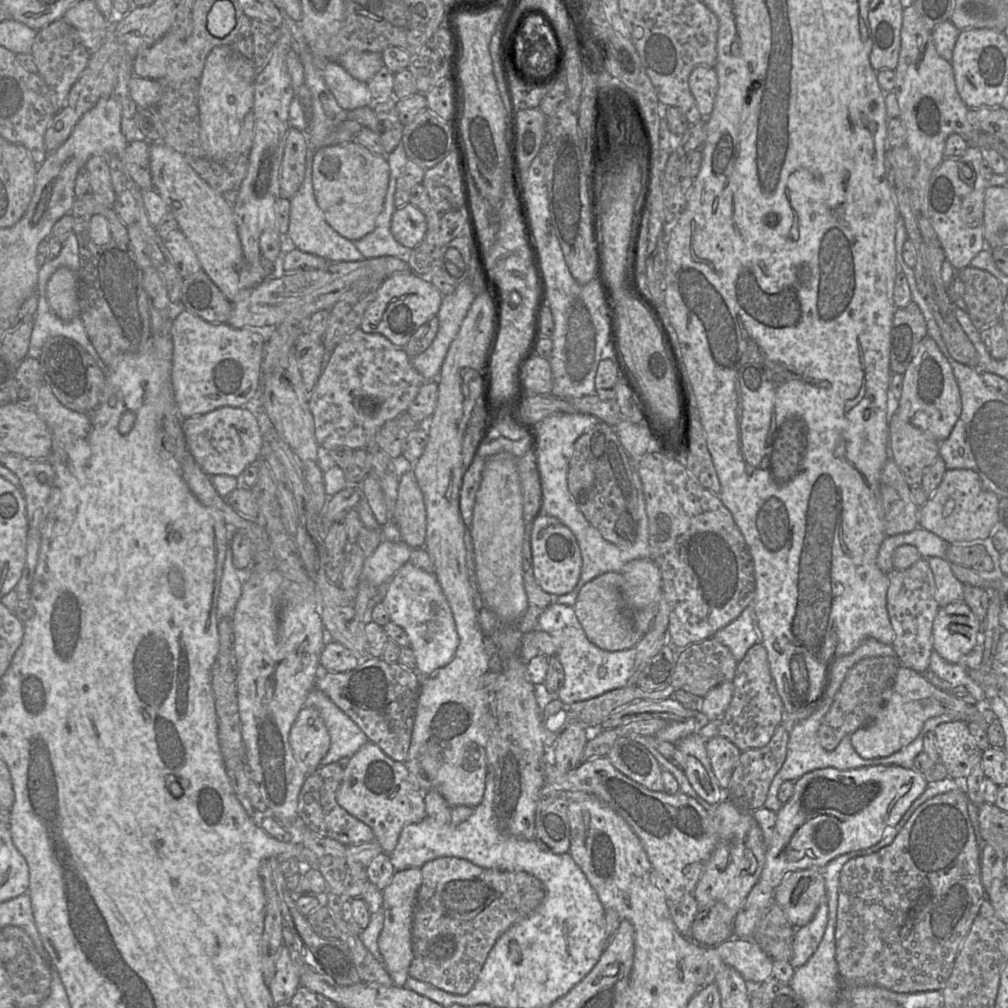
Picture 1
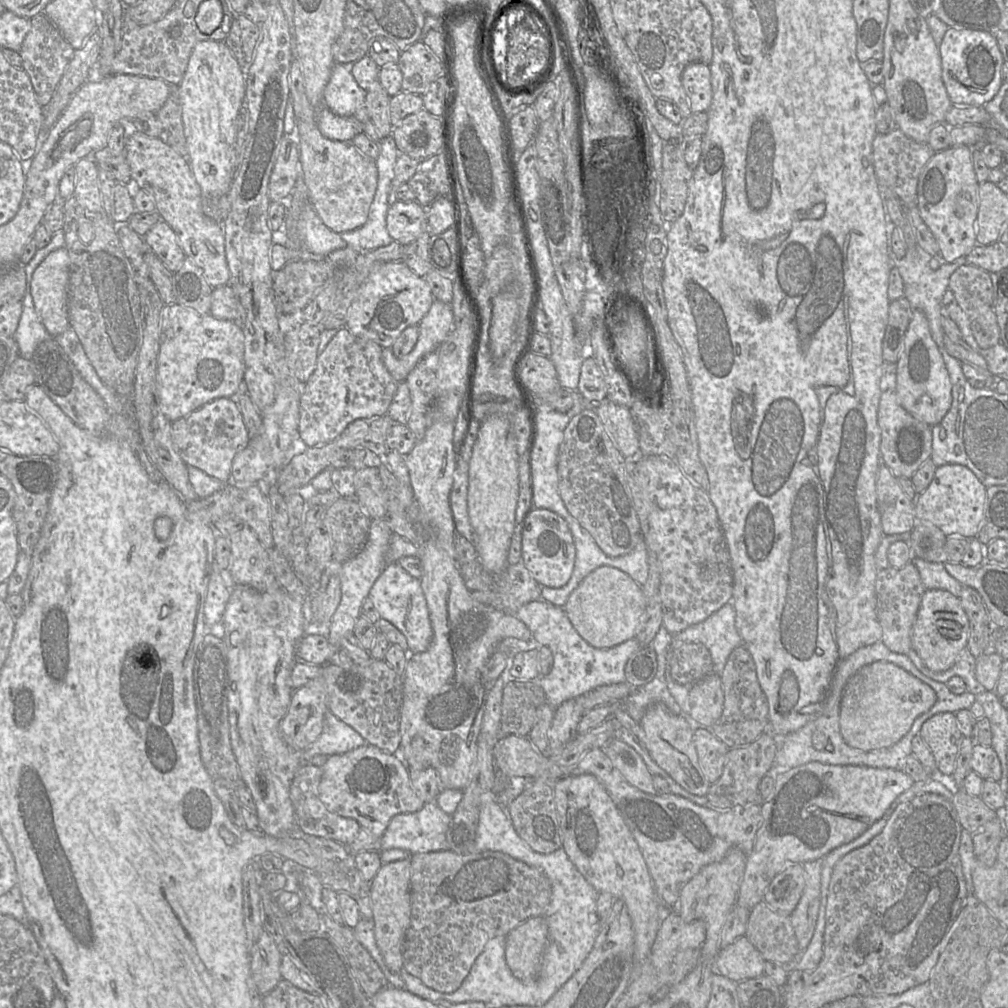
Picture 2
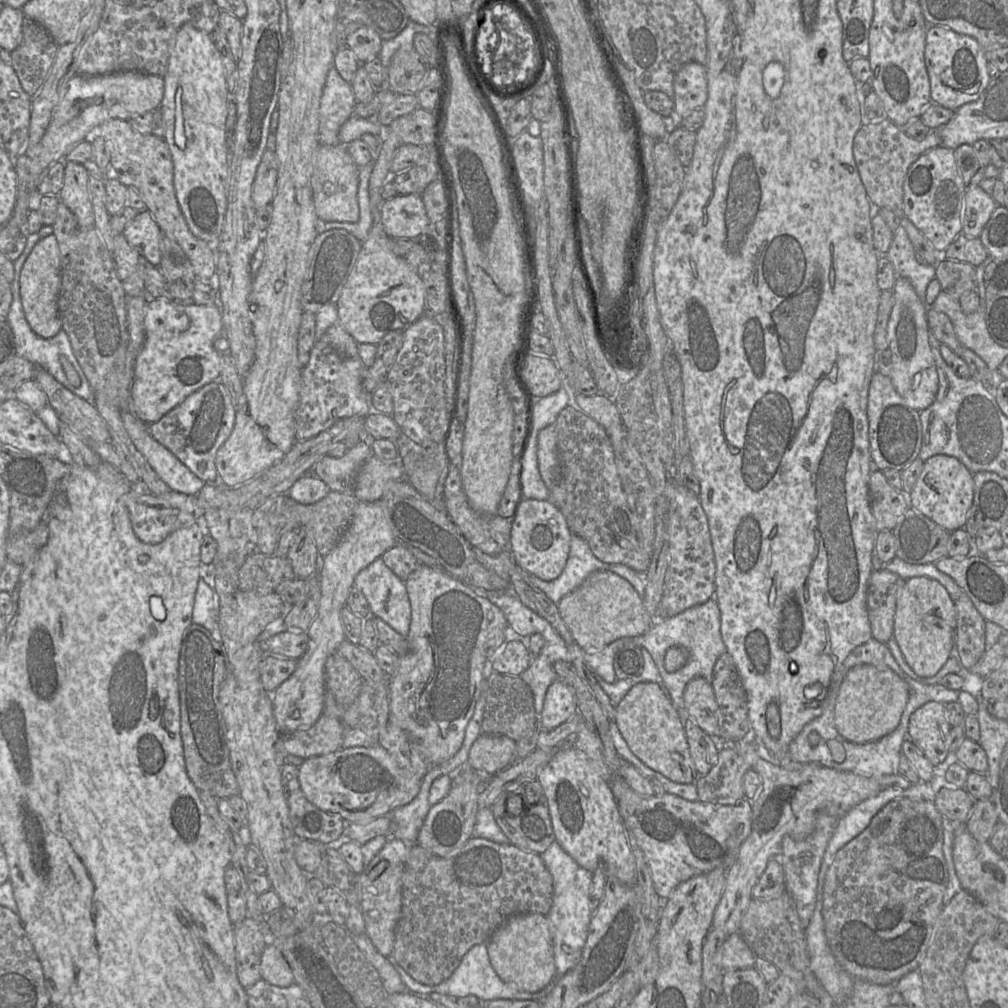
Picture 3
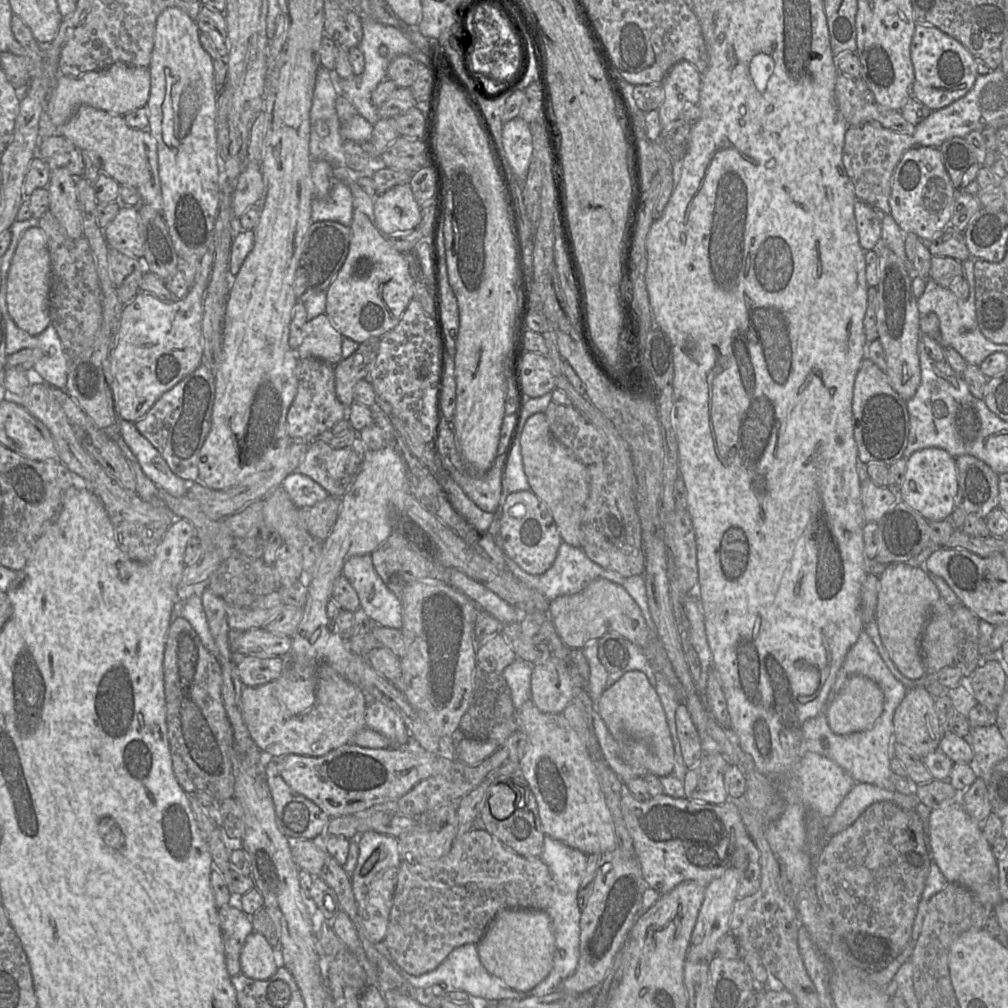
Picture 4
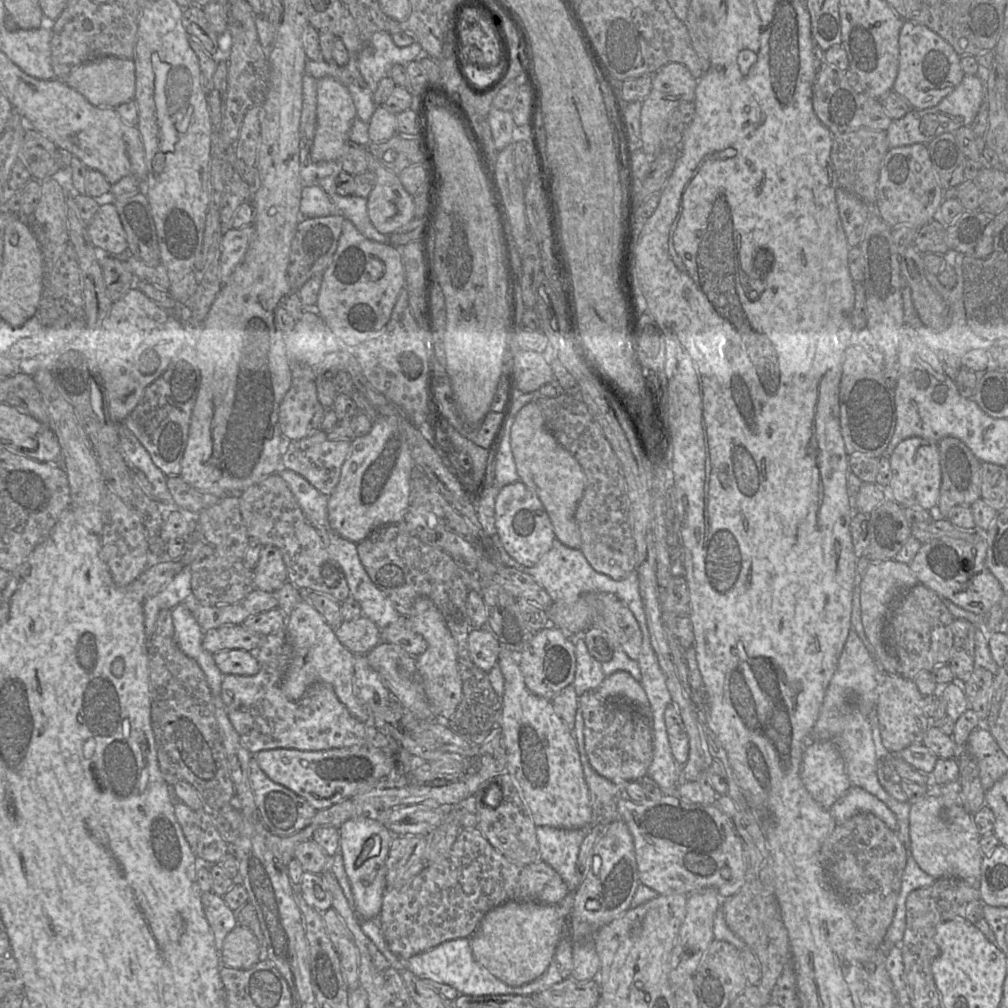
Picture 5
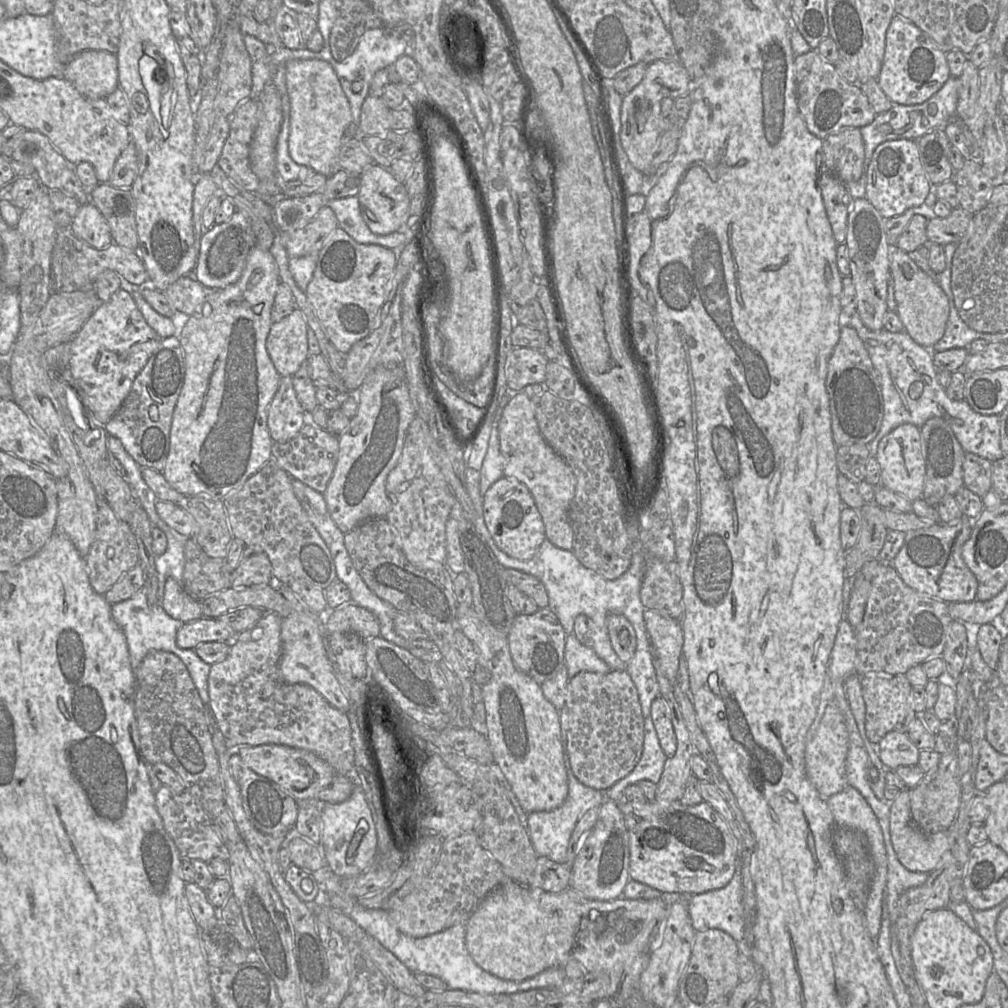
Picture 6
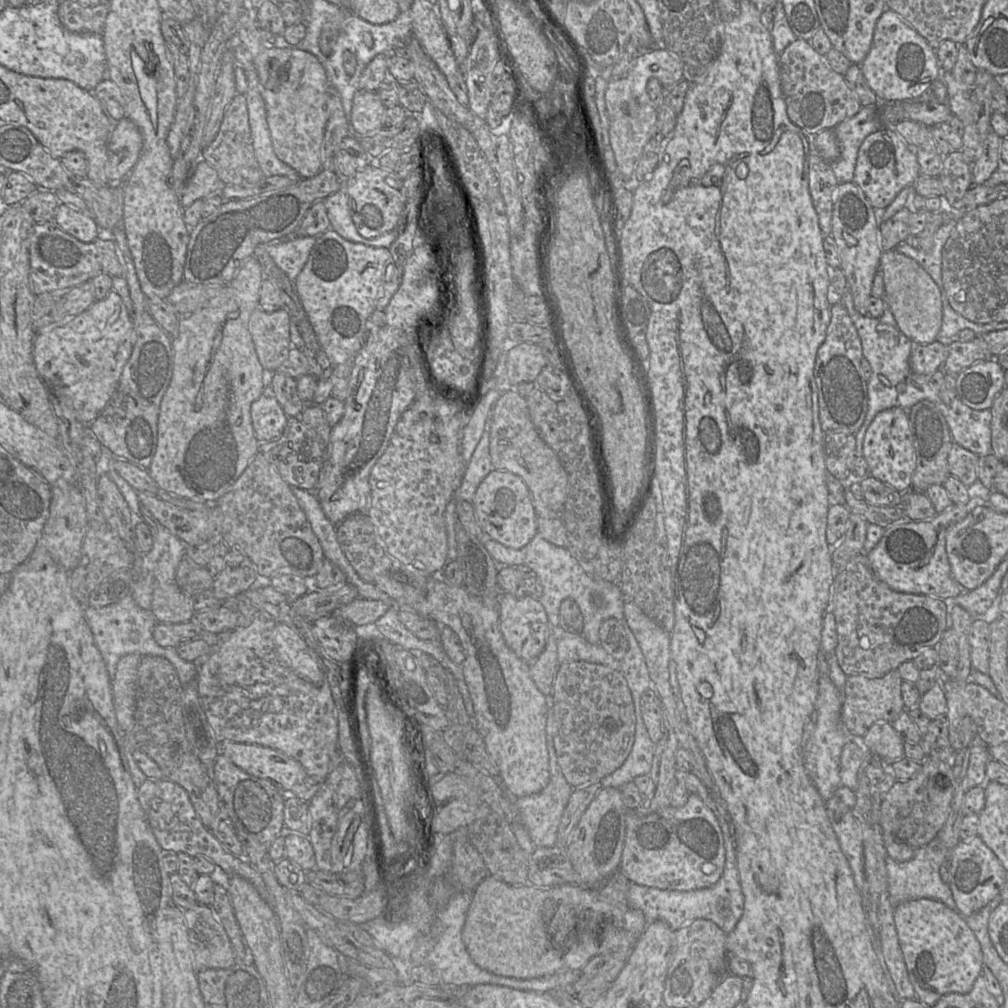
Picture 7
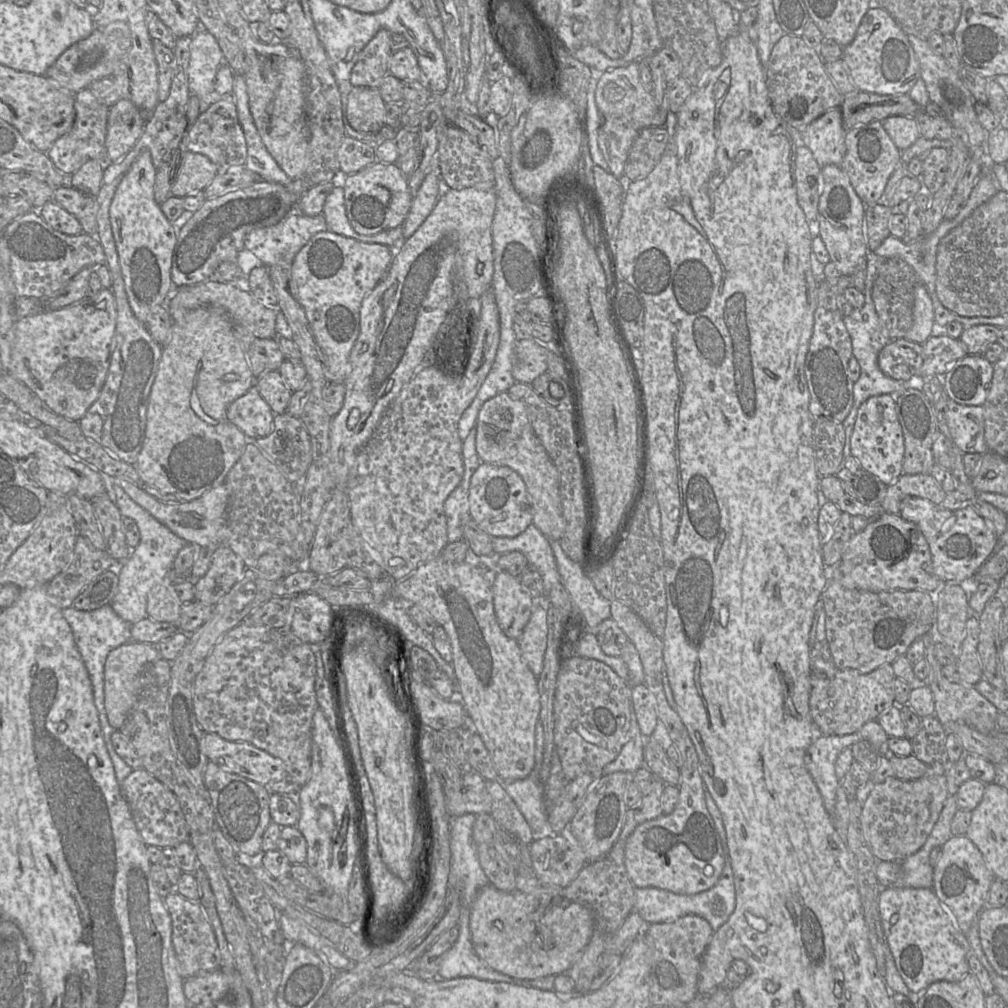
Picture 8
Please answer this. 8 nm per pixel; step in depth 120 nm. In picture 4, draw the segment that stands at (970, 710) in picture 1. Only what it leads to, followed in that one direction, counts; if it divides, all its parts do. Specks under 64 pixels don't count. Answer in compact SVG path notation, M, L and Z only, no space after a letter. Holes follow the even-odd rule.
M860 675L850 677L826 707L831 730L839 735L873 727L883 712L884 694L877 683Z

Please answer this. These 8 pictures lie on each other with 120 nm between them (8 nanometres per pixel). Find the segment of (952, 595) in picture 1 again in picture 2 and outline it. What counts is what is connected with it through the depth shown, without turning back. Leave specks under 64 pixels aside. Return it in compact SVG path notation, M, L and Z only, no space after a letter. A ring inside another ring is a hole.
M912 558L910 562L918 569L926 590L945 590L960 597L962 584L946 571L943 563L928 562L921 558Z

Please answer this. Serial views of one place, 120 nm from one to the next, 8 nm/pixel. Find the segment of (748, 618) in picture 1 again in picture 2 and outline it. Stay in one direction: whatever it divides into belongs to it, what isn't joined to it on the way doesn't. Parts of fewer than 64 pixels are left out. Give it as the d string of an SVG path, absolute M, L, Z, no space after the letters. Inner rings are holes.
M724 605L704 621L672 635L667 654L685 643L703 644L710 652L713 673L720 675L731 652L736 647L742 646L735 627L735 612L732 605Z

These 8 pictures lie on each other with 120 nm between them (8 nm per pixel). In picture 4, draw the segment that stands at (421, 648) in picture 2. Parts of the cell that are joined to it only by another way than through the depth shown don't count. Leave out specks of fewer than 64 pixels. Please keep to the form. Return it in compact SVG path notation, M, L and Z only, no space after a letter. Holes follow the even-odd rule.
M370 555L348 558L342 574L356 591L360 608L375 624L401 630L402 602L379 577Z

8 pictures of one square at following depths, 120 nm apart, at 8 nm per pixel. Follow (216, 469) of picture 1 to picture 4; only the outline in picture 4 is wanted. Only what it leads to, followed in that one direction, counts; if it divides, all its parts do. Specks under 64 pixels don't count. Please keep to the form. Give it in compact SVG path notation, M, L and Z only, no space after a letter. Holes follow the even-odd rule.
M203 363L165 392L137 422L137 430L161 454L171 471L183 480L198 480L199 453L211 430L215 400L215 378Z

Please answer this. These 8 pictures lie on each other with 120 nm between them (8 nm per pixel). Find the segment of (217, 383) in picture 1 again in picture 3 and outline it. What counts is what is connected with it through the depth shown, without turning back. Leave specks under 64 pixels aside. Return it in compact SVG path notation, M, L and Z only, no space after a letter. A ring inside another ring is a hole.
M153 298L146 306L144 328L145 341L134 362L130 409L141 422L149 425L198 389L218 380L228 341L218 337L223 324L216 305L177 304Z

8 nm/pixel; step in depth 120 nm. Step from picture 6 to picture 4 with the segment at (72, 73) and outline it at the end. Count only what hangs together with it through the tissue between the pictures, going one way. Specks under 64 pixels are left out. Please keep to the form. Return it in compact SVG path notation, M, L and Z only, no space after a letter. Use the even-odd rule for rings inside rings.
M120 62L108 68L87 72L80 76L60 75L49 100L47 112L43 113L39 122L40 141L49 136L56 135L57 129L67 123L82 105L89 105L112 114L123 116L135 109L146 107L150 96L150 90L151 76L147 68L135 67Z

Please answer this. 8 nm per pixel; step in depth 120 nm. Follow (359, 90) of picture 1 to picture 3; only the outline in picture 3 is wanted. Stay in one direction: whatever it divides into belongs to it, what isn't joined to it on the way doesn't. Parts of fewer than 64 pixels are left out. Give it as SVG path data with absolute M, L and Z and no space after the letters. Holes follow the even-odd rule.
M332 67L326 77L319 107L318 140L324 145L338 145L341 126L354 114L357 100L349 82Z

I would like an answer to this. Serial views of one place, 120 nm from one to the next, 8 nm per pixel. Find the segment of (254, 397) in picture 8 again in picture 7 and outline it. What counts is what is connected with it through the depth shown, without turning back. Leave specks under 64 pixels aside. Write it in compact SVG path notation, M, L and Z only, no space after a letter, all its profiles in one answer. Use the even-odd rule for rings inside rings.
M269 385L265 386L261 396L252 403L250 412L253 429L260 442L280 438L286 427L288 416Z

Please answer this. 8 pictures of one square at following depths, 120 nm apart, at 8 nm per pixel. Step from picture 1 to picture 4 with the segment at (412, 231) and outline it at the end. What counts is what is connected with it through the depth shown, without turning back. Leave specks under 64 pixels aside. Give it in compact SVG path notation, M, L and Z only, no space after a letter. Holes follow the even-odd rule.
M409 184L397 185L375 199L374 216L385 235L408 233L420 224L421 206Z

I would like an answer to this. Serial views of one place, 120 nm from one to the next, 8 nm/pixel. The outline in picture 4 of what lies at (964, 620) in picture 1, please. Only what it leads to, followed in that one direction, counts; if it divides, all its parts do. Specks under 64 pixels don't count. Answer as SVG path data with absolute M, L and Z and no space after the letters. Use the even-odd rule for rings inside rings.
M892 563L879 575L880 587L875 614L878 632L890 659L905 677L915 680L925 675L920 639L930 607L941 598L929 574L907 563Z

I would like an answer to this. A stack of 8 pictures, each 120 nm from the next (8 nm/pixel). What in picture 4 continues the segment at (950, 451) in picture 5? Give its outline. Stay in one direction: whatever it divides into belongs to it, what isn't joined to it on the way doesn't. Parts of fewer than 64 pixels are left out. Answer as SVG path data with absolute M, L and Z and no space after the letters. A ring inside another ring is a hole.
M971 455L955 457L958 493L950 521L959 529L968 515L982 519L999 506L999 474Z

